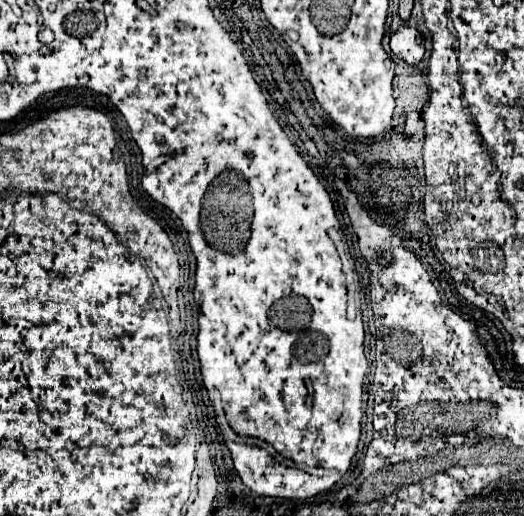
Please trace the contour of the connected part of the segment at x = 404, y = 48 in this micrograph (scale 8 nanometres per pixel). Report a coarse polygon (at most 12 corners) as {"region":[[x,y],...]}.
{"region":[[411,26],[391,36],[391,52],[407,64],[419,64],[423,42]]}

